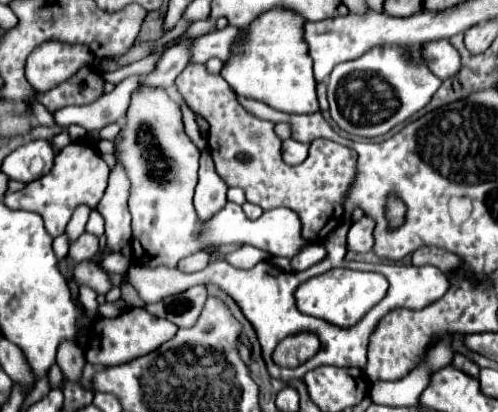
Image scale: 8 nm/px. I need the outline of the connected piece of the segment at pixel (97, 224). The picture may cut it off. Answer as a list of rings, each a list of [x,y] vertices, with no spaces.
[[[98,210],[90,212],[88,224],[86,224],[86,232],[92,232],[94,236],[102,236],[104,234],[104,218],[100,216]]]

